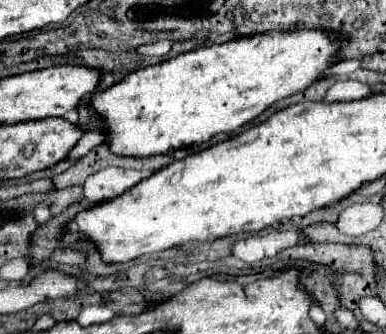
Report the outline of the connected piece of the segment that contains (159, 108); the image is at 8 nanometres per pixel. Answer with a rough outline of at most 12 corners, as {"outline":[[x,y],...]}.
{"outline":[[274,31],[128,73],[88,107],[114,155],[236,131],[338,35]]}

